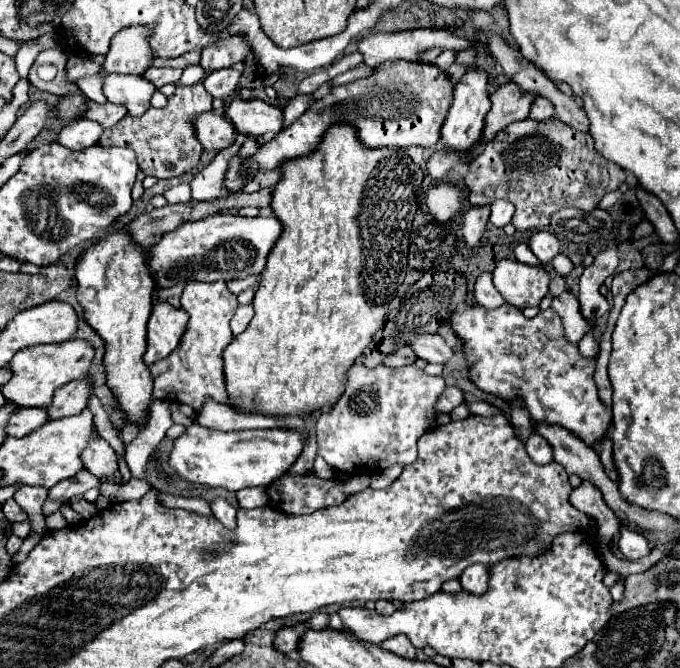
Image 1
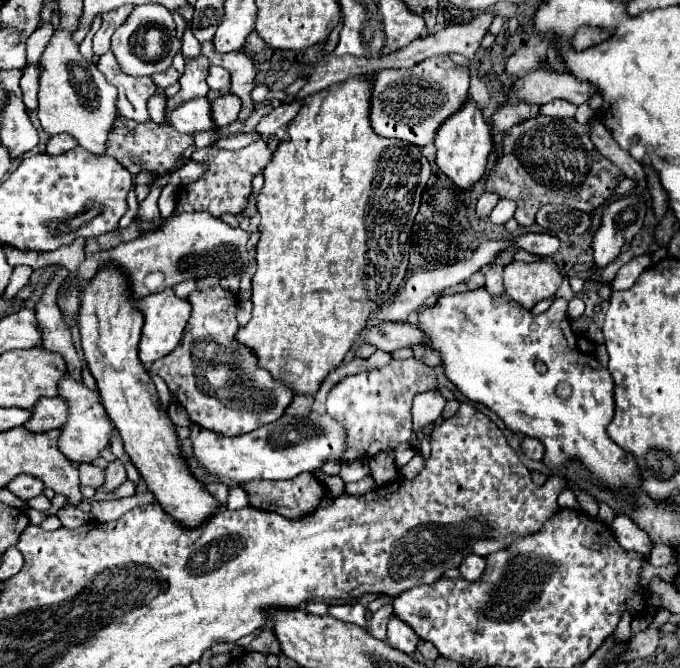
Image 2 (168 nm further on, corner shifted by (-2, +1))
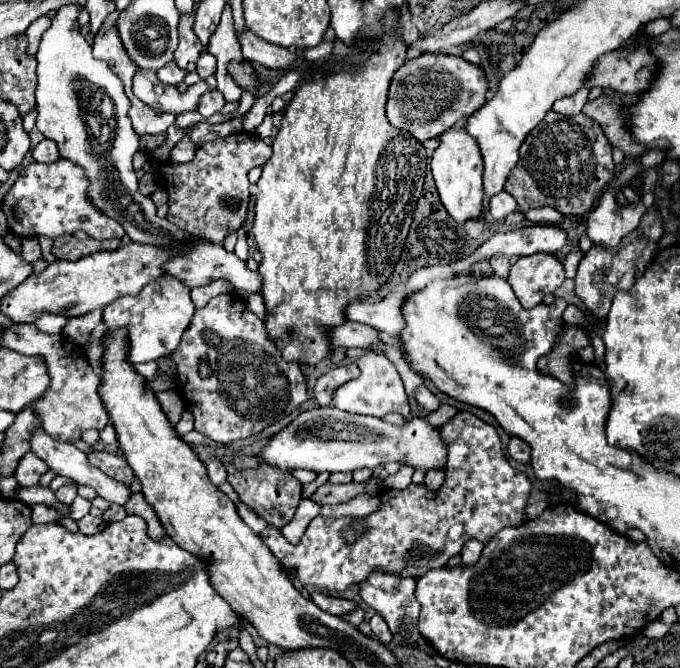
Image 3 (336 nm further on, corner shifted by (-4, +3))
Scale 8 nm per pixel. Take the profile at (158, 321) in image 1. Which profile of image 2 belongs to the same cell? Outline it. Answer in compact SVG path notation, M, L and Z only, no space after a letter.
M168 288L160 294L150 294L148 298L140 298L136 304L144 314L144 328L142 328L142 340L140 340L140 348L138 348L140 354L138 356L140 356L140 362L144 366L150 366L154 360L170 354L178 346L182 332L184 332L188 318L190 318L190 302L178 298Z

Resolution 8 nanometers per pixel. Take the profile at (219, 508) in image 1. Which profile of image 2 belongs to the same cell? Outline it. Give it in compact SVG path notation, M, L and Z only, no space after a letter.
M212 482L212 484L208 484L206 488L208 488L208 492L220 502L220 506L224 508L224 506L226 506L226 500L228 500L228 486L222 484L222 482Z

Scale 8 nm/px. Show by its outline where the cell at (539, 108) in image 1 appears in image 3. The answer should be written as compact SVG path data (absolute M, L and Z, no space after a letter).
M580 88L576 94L568 96L568 98L560 98L554 102L554 112L558 114L566 114L566 116L572 116L572 114L580 114L582 112L582 106L586 104L588 100L588 94L590 94L590 88Z

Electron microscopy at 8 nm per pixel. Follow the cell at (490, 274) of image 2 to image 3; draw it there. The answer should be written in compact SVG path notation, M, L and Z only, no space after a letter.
M492 256L492 258L490 258L490 264L492 264L492 268L494 268L494 274L498 274L498 276L502 276L502 278L508 276L510 258L506 258L506 256Z

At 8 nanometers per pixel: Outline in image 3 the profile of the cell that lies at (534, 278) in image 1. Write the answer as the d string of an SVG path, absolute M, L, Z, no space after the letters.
M534 254L518 258L510 268L508 282L524 308L534 308L546 294L552 294L564 282L564 266L552 254Z

